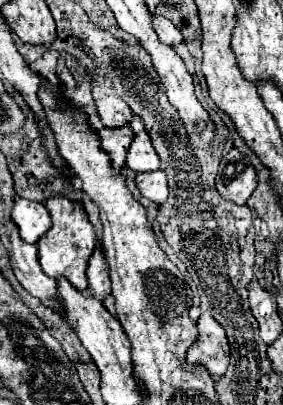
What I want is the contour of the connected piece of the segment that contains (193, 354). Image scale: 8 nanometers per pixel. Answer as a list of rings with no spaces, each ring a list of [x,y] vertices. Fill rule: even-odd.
[[[206,312],[200,316],[196,326],[198,326],[198,340],[192,348],[188,348],[186,362],[202,364],[208,370],[208,374],[222,376],[230,360],[230,346],[224,328]]]

